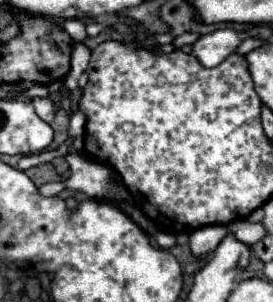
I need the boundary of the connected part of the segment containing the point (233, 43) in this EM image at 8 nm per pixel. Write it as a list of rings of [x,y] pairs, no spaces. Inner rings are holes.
[[[229,28],[215,30],[215,32],[209,32],[209,34],[201,36],[191,46],[191,54],[205,68],[213,68],[213,66],[221,64],[229,54],[233,54],[235,48],[239,46],[239,42],[241,42],[241,38],[235,30],[229,30]]]

